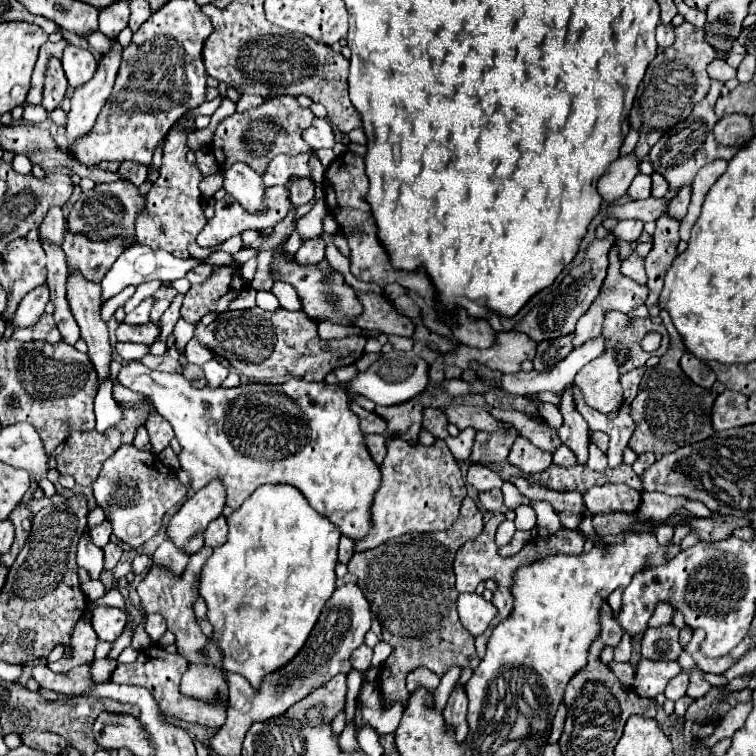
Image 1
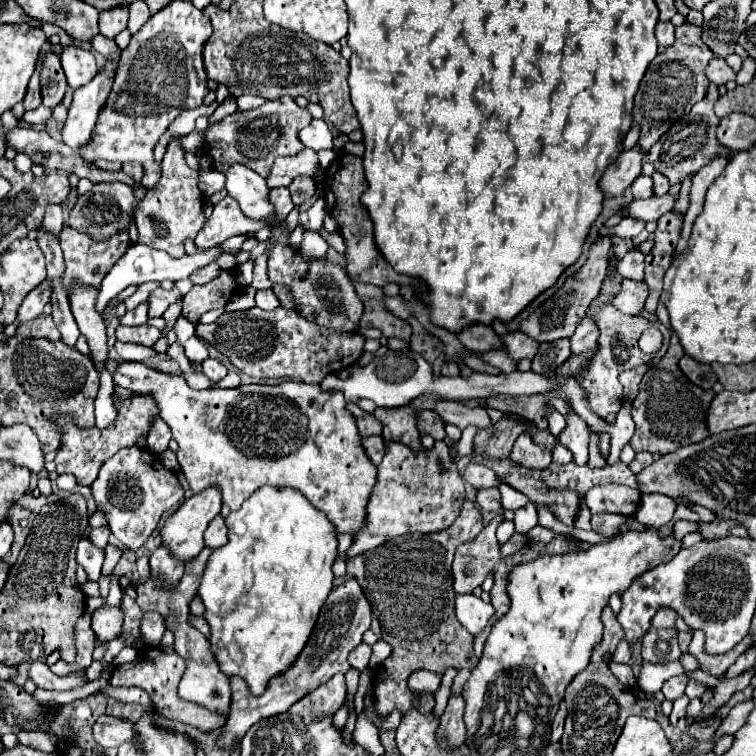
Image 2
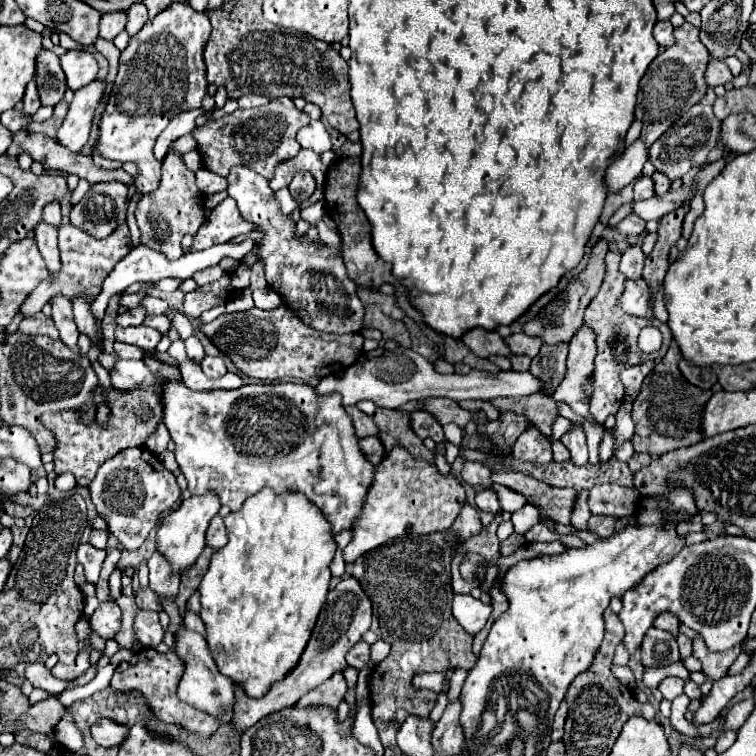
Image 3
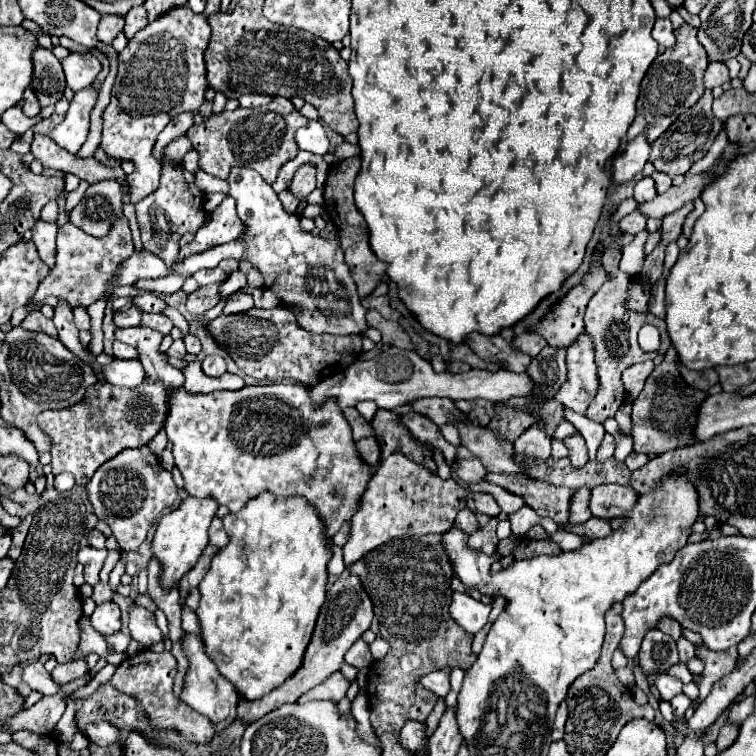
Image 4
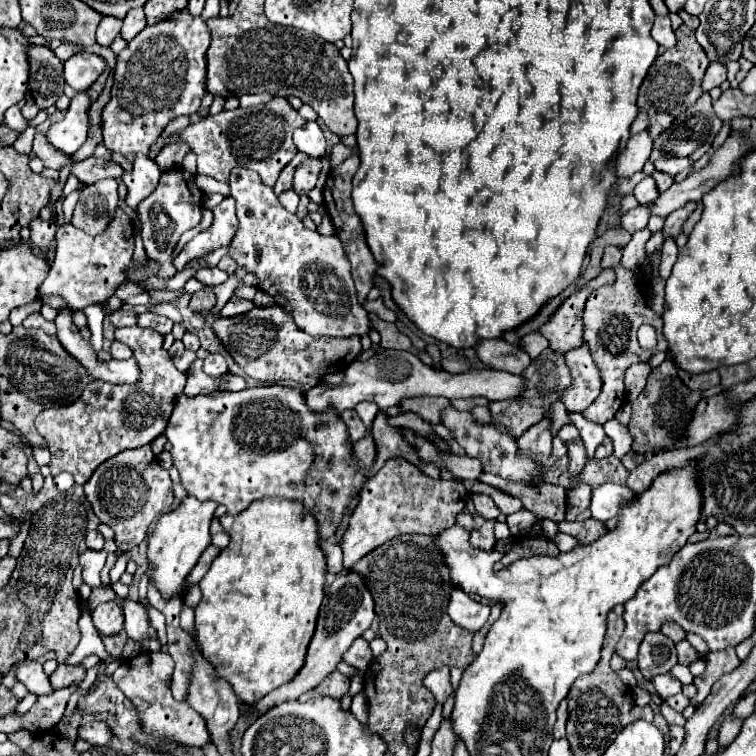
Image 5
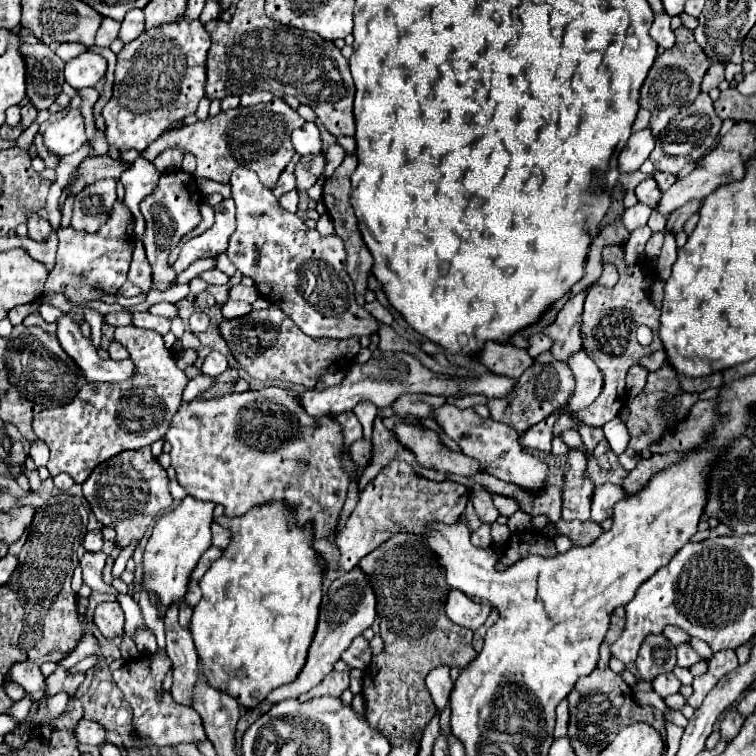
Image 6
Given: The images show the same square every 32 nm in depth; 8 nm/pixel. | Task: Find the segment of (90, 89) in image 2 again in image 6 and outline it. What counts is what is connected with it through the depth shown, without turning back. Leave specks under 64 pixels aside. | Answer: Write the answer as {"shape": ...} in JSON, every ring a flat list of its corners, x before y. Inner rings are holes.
{"shape":[[74,96,70,102,70,112,58,122,50,122,42,134,44,146,52,156,68,156,86,144,84,118,80,114,80,96]]}

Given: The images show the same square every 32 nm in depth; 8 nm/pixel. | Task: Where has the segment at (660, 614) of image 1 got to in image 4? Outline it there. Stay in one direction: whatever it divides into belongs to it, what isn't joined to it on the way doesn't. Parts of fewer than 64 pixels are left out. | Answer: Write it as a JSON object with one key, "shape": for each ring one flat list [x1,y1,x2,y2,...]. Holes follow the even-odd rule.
{"shape":[[662,618,660,624,658,624,658,628,660,628,664,634,672,636,672,640,678,640,678,638,682,636,682,628,680,628,680,624,678,624,676,620,672,620,672,618]]}

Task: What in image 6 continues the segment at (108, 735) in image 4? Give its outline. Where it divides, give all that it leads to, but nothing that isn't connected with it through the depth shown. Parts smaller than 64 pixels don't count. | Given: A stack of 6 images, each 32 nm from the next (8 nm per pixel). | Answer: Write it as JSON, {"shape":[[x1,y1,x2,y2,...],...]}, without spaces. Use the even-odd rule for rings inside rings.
{"shape":[[80,718,78,726,74,728,76,732,76,738,78,738,78,744,92,744,92,746,100,746,106,742,106,730,102,724,98,722,92,722,92,720,86,720,86,718]]}

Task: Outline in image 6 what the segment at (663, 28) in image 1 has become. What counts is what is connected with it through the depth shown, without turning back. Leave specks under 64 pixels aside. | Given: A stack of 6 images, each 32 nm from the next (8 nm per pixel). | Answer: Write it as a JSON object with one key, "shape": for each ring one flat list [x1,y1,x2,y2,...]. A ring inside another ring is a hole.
{"shape":[[656,14,654,24,650,28,650,36,656,40,660,48,672,48,674,46,674,32,670,28,670,18,666,14]]}

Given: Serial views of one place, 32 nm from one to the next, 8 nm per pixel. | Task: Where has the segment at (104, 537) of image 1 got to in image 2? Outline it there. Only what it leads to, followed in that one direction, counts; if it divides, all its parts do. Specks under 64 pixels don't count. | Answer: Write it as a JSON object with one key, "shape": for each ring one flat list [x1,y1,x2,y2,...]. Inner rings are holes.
{"shape":[[106,526,106,528,96,528,96,530,90,532,90,542,92,542,94,546,98,546,98,548,106,548,108,536,110,536,110,528,108,528,108,526]]}

